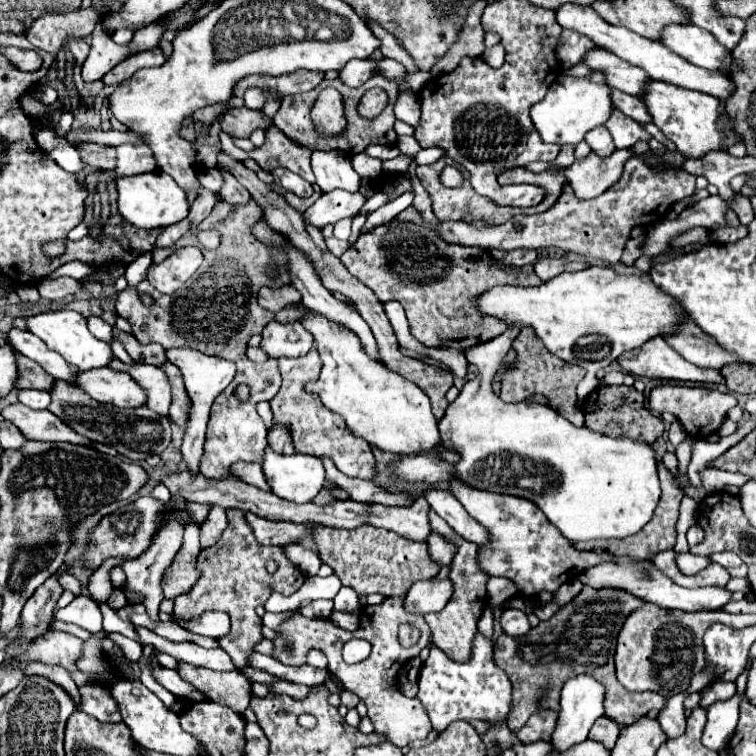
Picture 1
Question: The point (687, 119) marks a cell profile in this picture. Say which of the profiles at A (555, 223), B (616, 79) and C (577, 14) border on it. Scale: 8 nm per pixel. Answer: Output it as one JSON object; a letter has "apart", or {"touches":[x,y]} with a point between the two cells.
{"A":{"touches":[682,154]},"B":{"touches":[646,88]},"C":{"touches":[688,89]}}

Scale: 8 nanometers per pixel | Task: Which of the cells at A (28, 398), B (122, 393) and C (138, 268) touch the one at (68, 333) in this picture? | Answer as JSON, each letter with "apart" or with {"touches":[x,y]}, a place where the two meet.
{"A":"apart","B":{"touches":[94,368]},"C":"apart"}

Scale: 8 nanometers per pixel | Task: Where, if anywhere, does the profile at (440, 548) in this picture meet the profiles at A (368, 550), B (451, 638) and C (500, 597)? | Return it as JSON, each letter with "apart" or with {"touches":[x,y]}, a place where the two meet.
{"A":{"touches":[430,555]},"B":{"touches":[447,540]},"C":"apart"}

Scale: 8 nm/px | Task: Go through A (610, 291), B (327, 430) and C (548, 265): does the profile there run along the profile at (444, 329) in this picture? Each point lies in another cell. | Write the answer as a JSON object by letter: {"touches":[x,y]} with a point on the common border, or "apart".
{"A":{"touches":[487,313]},"B":"apart","C":{"touches":[535,273]}}

